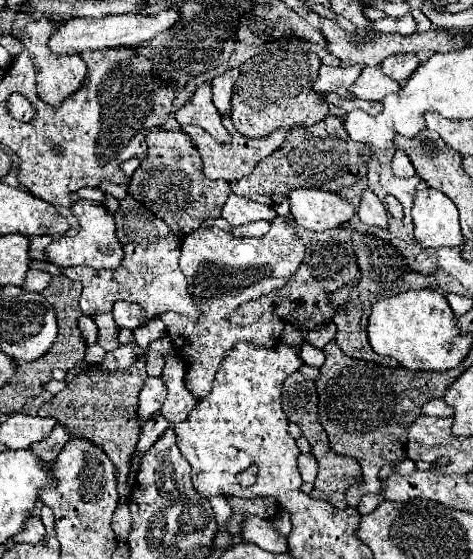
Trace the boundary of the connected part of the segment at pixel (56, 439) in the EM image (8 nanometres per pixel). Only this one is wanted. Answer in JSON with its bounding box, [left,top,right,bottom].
[30,426,70,464]

